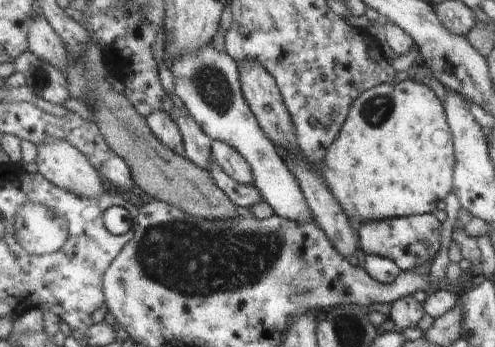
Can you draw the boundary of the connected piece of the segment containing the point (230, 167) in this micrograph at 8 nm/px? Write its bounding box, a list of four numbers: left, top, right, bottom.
[211,140,252,185]

